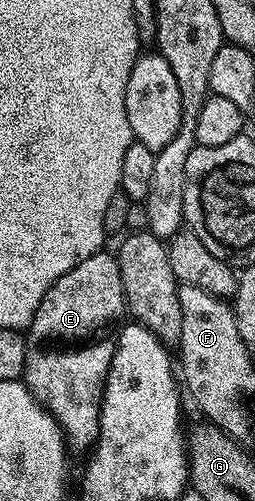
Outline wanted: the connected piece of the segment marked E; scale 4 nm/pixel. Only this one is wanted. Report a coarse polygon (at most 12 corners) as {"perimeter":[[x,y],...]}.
{"perimeter":[[113,252],[82,258],[44,295],[21,380],[71,450],[98,440],[110,370],[44,379],[38,355],[116,343]]}

